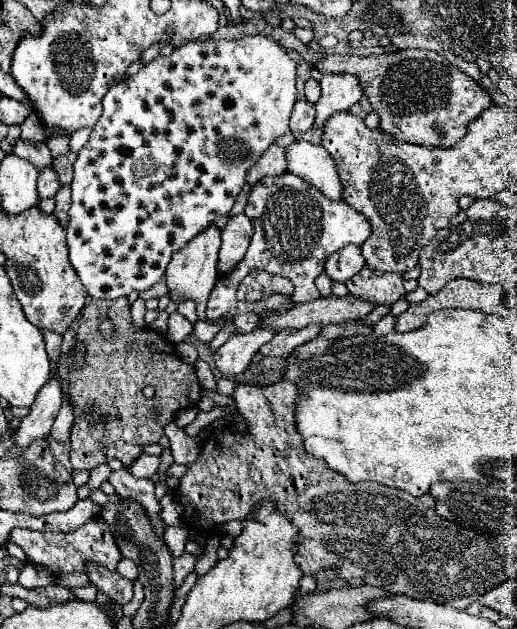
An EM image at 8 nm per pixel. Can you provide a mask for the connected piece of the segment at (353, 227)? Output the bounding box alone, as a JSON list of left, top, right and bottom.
[206,174,370,322]

